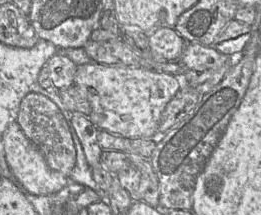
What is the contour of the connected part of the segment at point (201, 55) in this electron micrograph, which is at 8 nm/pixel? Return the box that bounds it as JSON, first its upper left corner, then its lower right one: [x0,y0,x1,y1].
[179,42,230,73]

